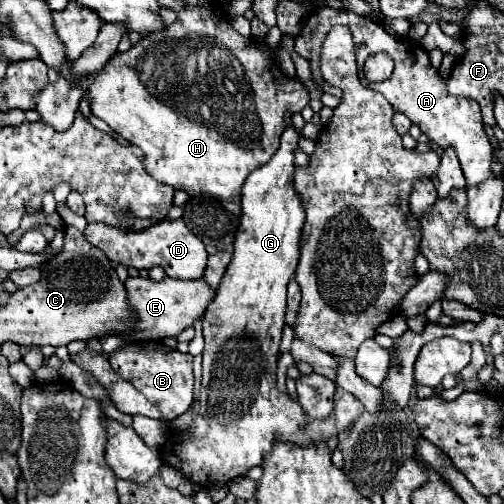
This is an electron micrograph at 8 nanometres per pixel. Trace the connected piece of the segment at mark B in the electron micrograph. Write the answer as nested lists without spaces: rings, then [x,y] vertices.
[[[137,341],[113,351],[109,363],[115,373],[133,383],[153,405],[159,407],[165,421],[173,421],[189,409],[193,401],[193,357],[189,353],[181,353],[159,341]]]

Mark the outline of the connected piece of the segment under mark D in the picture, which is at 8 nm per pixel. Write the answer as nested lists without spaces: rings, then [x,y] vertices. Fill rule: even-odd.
[[[163,219],[143,231],[125,231],[113,229],[113,225],[105,223],[89,223],[83,233],[87,241],[91,245],[97,245],[111,261],[135,267],[139,271],[157,265],[167,273],[167,277],[173,279],[201,279],[207,265],[205,245],[189,231],[189,227],[181,219]]]

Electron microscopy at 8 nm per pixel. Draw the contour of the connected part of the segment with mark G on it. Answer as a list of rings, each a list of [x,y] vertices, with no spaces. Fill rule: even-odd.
[[[289,127],[281,135],[281,147],[271,157],[269,163],[255,169],[245,185],[241,195],[243,215],[235,235],[235,249],[231,263],[227,265],[225,277],[221,279],[213,301],[207,305],[203,315],[203,383],[199,397],[193,401],[193,423],[183,429],[171,433],[169,441],[161,449],[161,459],[167,467],[173,467],[186,479],[202,486],[214,483],[228,484],[235,477],[243,477],[251,467],[261,465],[263,455],[271,451],[275,439],[291,441],[299,445],[309,445],[311,441],[329,439],[339,435],[345,427],[349,427],[361,413],[363,404],[351,393],[337,387],[335,391],[335,413],[325,421],[311,419],[303,413],[299,403],[295,403],[289,395],[279,393],[277,381],[277,355],[281,343],[281,331],[285,327],[285,299],[287,299],[287,283],[295,275],[299,261],[299,239],[305,223],[303,203],[293,187],[293,149],[297,147],[299,133]]]

